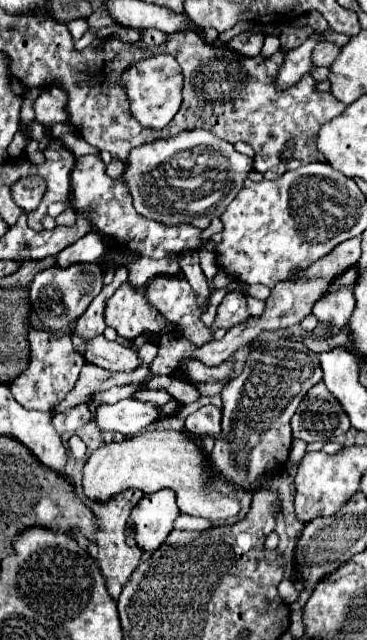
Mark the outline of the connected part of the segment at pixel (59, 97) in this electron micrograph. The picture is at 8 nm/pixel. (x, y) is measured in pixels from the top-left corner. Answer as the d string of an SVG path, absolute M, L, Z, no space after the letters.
M48 87L42 89L40 97L34 103L34 111L36 111L36 121L38 123L48 123L48 125L56 125L56 123L68 123L68 113L66 113L66 91L58 89L58 87Z

